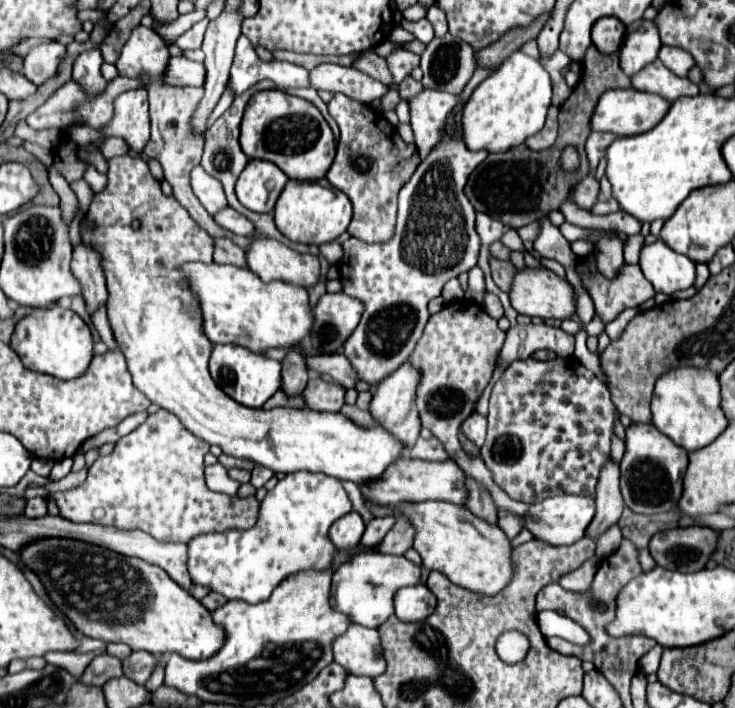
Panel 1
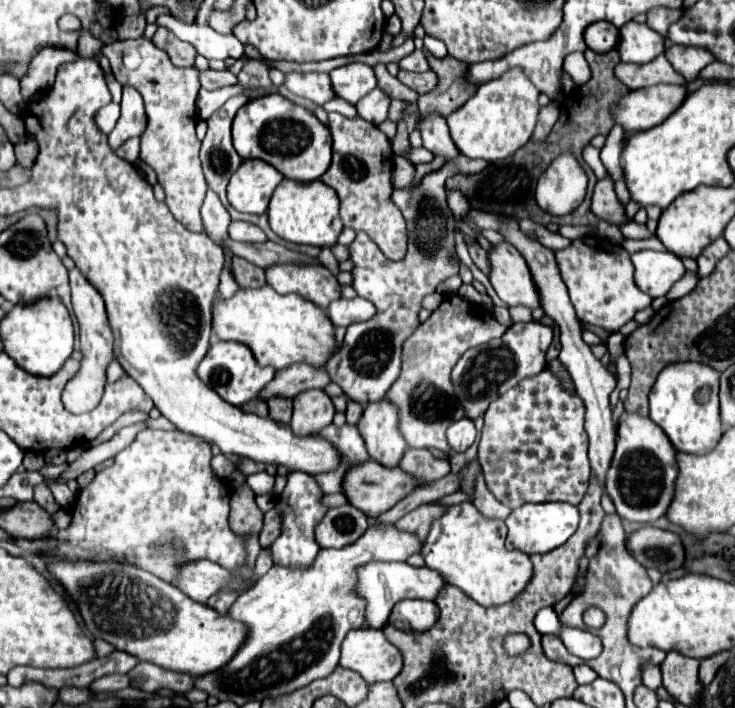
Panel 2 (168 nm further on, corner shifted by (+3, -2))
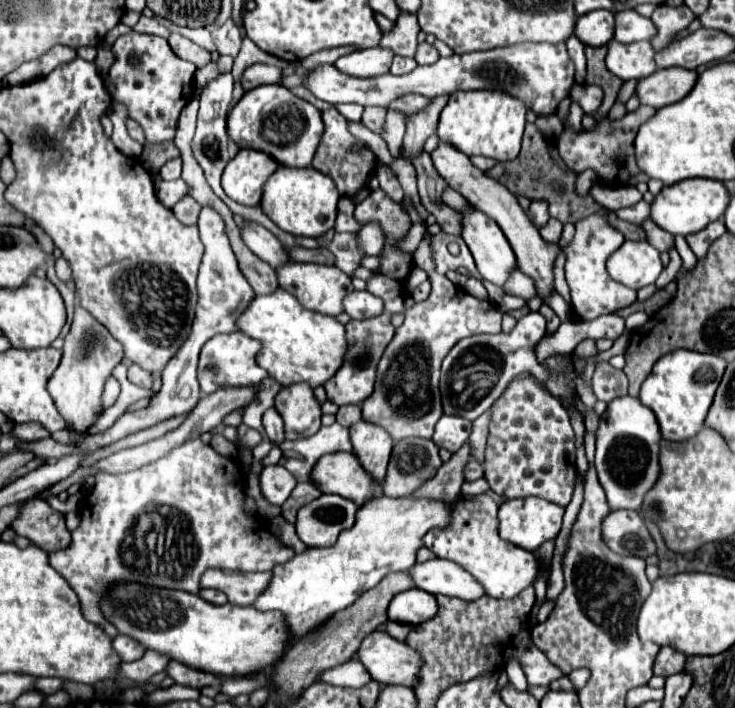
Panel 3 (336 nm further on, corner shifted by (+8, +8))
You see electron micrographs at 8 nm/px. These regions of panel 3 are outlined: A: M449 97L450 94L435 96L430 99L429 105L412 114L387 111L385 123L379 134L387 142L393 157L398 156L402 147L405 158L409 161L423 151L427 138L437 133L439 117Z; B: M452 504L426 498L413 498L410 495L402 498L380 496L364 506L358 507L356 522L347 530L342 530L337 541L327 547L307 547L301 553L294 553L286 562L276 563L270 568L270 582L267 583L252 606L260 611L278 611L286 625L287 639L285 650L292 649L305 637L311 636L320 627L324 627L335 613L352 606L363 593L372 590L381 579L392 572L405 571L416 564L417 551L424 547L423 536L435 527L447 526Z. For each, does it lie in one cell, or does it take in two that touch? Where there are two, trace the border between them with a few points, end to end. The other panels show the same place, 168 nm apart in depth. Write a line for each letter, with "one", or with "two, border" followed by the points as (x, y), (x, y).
A: two, border (406, 115), (405, 131), (402, 146)
B: one

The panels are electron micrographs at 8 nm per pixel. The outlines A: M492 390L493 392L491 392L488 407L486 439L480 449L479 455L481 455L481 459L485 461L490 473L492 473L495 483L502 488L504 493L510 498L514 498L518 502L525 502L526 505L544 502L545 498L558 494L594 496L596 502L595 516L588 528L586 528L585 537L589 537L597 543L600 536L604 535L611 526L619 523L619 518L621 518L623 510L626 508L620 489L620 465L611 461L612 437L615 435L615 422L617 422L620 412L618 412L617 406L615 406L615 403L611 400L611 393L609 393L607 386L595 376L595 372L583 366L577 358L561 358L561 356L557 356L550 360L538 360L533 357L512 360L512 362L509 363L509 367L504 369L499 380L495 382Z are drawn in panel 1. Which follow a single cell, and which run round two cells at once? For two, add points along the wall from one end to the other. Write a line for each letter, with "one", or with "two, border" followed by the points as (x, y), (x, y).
A: two, border (610, 459), (598, 475), (594, 495)

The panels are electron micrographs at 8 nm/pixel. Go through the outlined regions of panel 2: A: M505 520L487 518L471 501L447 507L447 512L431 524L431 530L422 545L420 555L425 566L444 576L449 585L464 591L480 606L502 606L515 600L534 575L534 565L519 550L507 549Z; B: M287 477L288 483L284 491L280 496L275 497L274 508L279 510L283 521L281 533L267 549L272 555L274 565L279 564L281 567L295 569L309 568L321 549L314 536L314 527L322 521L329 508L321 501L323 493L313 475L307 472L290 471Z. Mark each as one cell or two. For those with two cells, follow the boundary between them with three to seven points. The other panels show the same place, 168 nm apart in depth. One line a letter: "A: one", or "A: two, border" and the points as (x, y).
A: one
B: one

